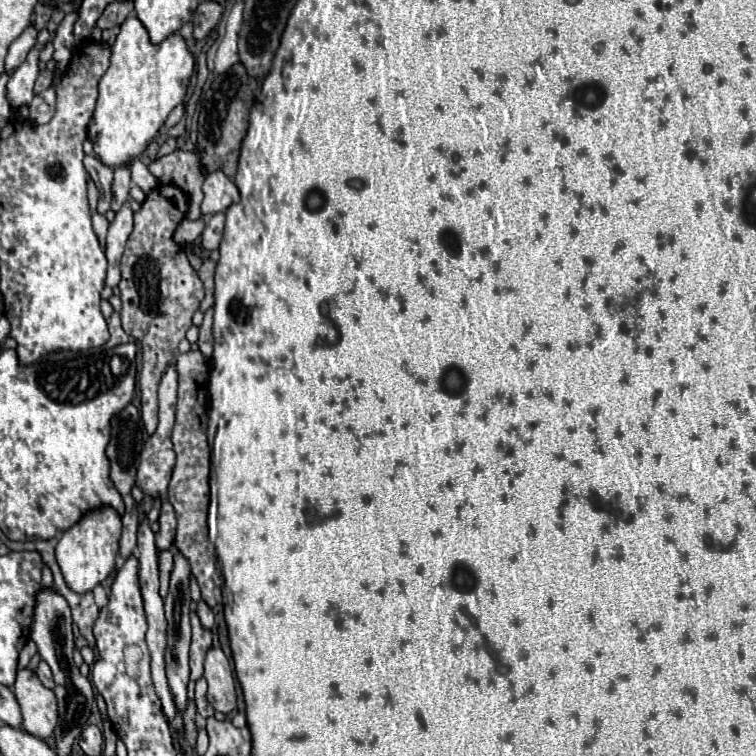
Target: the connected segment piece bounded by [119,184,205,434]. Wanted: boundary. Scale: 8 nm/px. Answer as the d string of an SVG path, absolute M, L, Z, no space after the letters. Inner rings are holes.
M173 184L157 186L145 198L141 210L135 212L135 228L127 240L123 260L121 260L121 272L123 272L123 278L119 282L121 302L123 302L121 324L123 324L123 330L129 336L137 338L143 346L143 370L141 370L139 386L141 386L141 418L143 418L147 434L155 434L155 430L157 430L157 386L159 386L159 380L161 380L167 364L173 360L173 352L175 352L179 340L185 338L185 332L191 328L191 316L195 314L195 310L199 308L199 302L205 296L203 284L201 284L197 272L191 268L181 246L177 246L173 242L173 232L175 232L177 224L185 218L187 208L189 208L189 198L181 188L177 188Z

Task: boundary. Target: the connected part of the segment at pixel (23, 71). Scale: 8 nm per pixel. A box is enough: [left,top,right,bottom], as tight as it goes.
[7,30,49,108]

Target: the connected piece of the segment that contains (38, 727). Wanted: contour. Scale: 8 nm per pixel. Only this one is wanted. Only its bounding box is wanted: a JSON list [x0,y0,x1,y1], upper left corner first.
[15,670,57,740]

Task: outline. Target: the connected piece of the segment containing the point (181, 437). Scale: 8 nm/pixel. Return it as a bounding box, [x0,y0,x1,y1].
[167,352,223,608]

